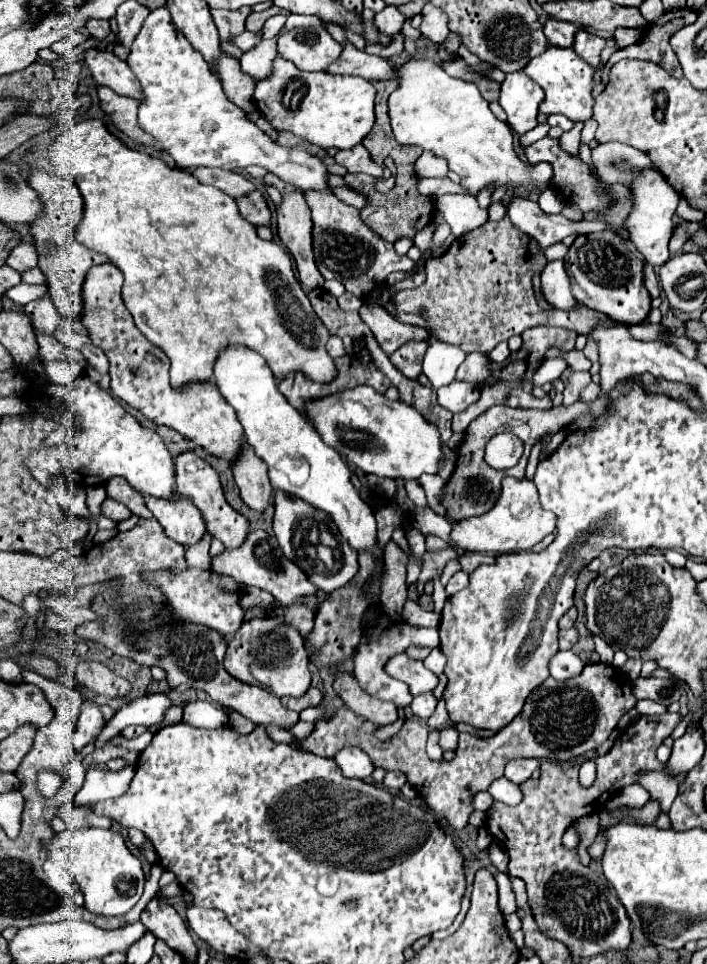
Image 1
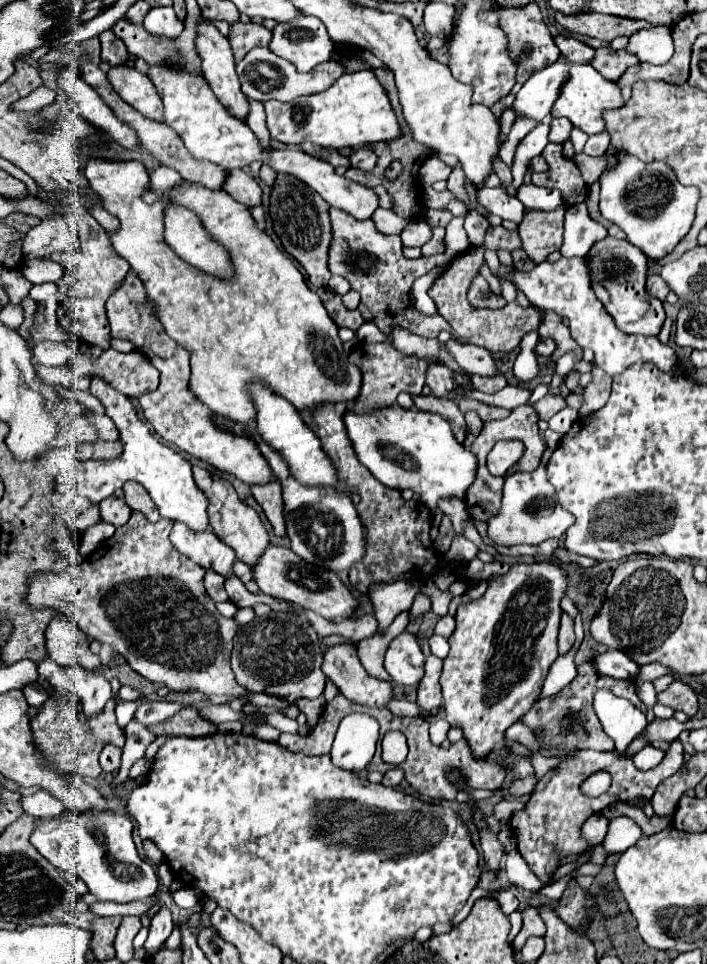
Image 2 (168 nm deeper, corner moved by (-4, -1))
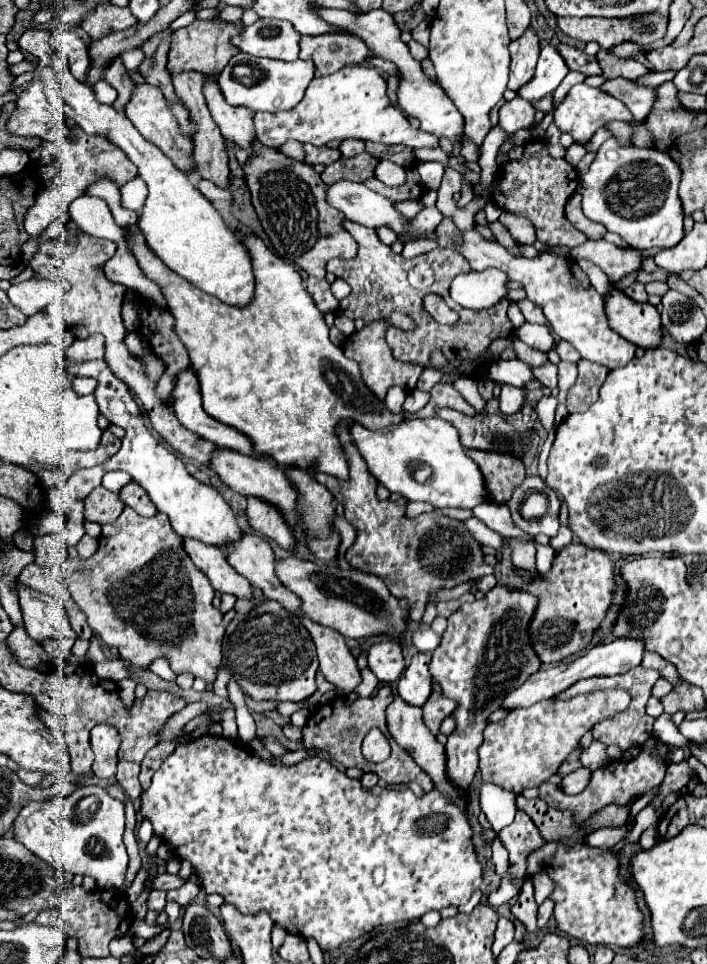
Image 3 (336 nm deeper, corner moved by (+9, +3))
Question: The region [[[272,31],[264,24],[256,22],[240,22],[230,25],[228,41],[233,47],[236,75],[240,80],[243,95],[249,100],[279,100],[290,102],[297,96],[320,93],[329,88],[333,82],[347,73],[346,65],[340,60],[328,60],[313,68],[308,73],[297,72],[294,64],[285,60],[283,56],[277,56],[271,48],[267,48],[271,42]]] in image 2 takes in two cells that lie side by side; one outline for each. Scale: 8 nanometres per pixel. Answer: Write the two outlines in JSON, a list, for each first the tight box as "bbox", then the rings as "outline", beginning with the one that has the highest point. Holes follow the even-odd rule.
[{"bbox":[228,22,272,63],"outline":[[[240,22],[230,25],[228,41],[233,47],[235,63],[240,63],[250,50],[257,47],[268,47],[272,31],[264,24],[256,22]]]},{"bbox":[235,47,347,103],"outline":[[[257,47],[250,50],[250,53],[235,65],[235,69],[243,95],[249,100],[259,100],[263,103],[272,99],[290,102],[297,96],[323,92],[333,82],[340,79],[344,73],[347,73],[344,62],[332,59],[313,68],[313,71],[308,73],[297,72],[294,64],[285,60],[283,56],[277,56],[271,48],[267,47]]]}]

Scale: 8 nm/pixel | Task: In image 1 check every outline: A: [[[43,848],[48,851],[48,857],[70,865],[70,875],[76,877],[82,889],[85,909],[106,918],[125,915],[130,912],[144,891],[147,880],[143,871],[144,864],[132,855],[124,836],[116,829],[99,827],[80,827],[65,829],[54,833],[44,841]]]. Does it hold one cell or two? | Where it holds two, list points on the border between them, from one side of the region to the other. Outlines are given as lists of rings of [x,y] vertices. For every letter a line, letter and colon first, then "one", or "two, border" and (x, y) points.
A: one

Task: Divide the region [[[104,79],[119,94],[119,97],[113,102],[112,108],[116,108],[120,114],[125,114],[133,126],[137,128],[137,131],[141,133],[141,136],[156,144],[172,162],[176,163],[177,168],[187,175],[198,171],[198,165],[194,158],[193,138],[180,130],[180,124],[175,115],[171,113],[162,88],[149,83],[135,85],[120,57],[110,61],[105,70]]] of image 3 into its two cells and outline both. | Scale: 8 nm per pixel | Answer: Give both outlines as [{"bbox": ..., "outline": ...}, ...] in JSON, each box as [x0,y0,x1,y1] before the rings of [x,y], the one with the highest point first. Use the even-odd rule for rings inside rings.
[{"bbox":[104,57,136,114],"outline":[[[120,57],[110,61],[108,68],[105,70],[104,79],[119,94],[119,97],[113,102],[112,108],[116,108],[117,112],[124,114],[125,106],[132,100],[133,90],[135,90],[136,85],[131,80],[131,76],[129,76]]]},{"bbox":[124,83,198,175],"outline":[[[149,83],[136,84],[132,100],[125,106],[124,114],[141,133],[141,136],[156,144],[172,162],[176,163],[177,168],[187,175],[198,171],[198,165],[194,158],[193,138],[180,130],[180,124],[175,115],[171,113],[162,88]]]}]

